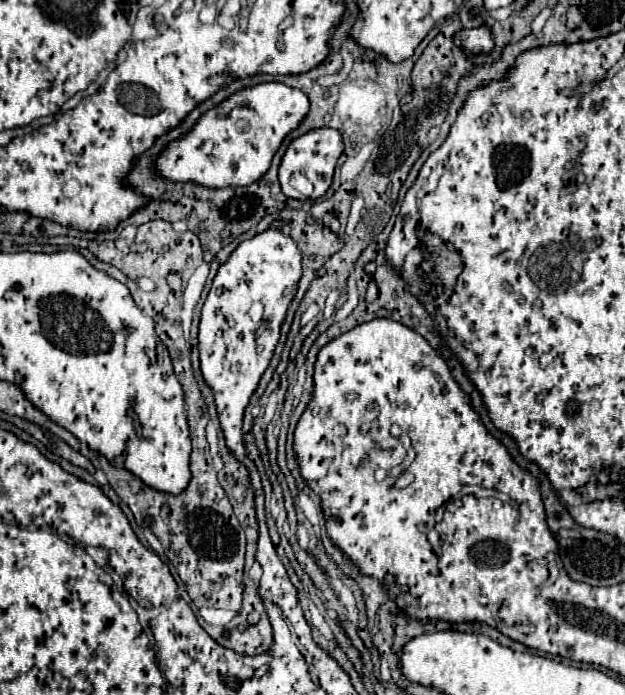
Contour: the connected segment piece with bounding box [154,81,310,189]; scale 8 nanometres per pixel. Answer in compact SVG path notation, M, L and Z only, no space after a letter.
M270 81L244 87L232 93L220 105L202 113L194 127L182 137L170 141L156 155L156 173L172 183L198 183L202 187L250 185L270 167L282 139L298 127L308 115L310 103L306 93Z

